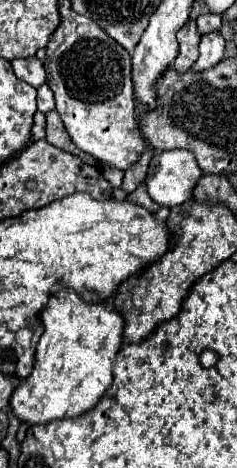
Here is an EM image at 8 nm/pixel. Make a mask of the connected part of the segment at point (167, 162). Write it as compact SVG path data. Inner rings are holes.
M160 151L150 161L146 189L156 203L164 207L174 207L182 205L192 197L192 189L200 177L202 169L198 167L190 151Z

